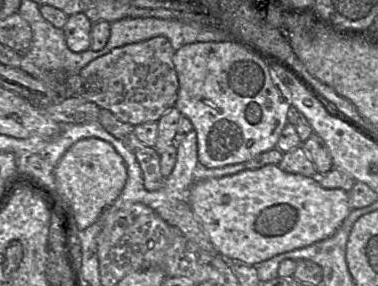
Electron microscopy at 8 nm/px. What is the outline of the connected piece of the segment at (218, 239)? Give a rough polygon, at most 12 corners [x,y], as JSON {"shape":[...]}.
{"shape":[[265,165],[198,181],[219,255],[253,266],[331,237],[351,211],[318,176]]}

